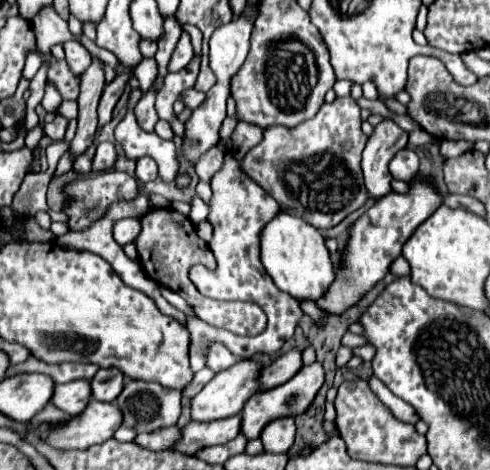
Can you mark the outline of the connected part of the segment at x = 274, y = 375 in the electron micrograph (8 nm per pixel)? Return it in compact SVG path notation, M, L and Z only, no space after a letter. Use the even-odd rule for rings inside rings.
M291 348L289 352L285 352L279 360L275 360L271 366L263 368L259 384L261 390L269 390L275 386L285 384L289 378L293 378L299 370L303 368L303 360L301 360L301 350Z

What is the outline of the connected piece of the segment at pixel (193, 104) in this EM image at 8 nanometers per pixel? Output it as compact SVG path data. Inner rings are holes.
M187 88L187 90L183 90L181 94L179 94L179 98L183 100L183 104L185 104L185 108L189 108L189 110L195 110L201 102L205 101L206 94L205 92L199 92L199 90L195 90L195 88Z

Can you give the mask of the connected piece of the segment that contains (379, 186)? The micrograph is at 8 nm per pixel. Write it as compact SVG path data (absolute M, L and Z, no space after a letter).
M383 120L379 126L375 126L361 160L369 200L379 200L391 192L391 174L387 166L389 160L405 146L407 132L401 130L393 120Z

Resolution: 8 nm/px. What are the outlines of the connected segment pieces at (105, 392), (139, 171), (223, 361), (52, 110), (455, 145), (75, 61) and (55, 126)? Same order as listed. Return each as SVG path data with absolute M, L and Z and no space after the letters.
M103 368L91 380L93 398L101 402L113 402L121 394L123 384L125 384L125 374L119 368Z
M143 156L137 160L137 168L135 168L135 176L141 180L141 182L151 182L157 178L157 164L149 158L149 156Z
M209 342L207 348L205 348L205 366L213 372L219 372L219 370L225 370L229 366L233 366L237 360L237 356L233 356L221 342Z
M47 82L47 86L45 86L45 96L43 96L41 106L43 106L49 114L57 114L57 108L61 106L61 94L55 90L55 86L53 86L51 82Z
M443 140L439 154L443 160L447 160L447 158L455 158L455 156L469 152L471 148L473 148L473 144L469 144L467 140Z
M69 40L63 44L65 46L65 56L67 56L67 64L75 74L85 72L85 66L89 66L91 54L87 52L85 46L81 46L77 40Z
M55 116L53 122L45 124L45 134L47 134L51 140L63 140L65 130L67 130L67 124L69 124L67 118L63 118L63 116Z

